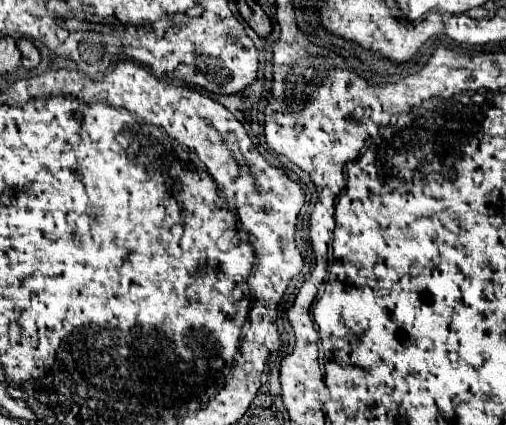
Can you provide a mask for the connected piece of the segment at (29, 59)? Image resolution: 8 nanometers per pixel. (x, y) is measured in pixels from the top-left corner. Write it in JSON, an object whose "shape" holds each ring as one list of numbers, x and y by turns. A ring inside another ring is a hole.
{"shape":[[20,39,20,41,18,41,18,49,20,49,20,53,22,53,22,65,24,65,26,69,38,67,38,63,40,63,40,53,38,53,36,45,34,45,30,39]]}

